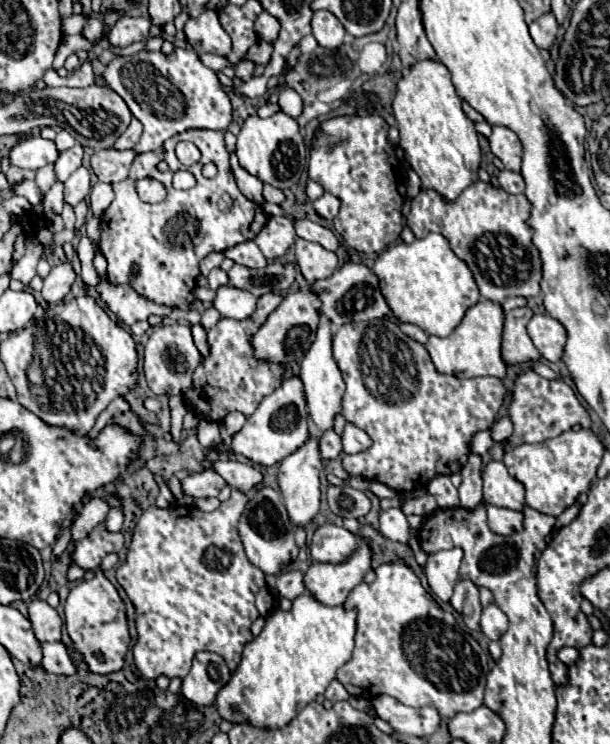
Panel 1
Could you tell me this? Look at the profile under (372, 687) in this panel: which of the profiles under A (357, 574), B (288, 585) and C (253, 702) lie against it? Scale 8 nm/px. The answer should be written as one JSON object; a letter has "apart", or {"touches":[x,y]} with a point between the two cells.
{"A":{"touches":[350,591]},"B":"apart","C":{"touches":[353,638]}}

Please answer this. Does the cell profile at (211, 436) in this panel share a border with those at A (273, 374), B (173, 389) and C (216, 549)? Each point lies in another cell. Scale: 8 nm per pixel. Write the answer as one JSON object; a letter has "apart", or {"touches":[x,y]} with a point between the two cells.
{"A":{"touches":[211,419]},"B":"apart","C":"apart"}

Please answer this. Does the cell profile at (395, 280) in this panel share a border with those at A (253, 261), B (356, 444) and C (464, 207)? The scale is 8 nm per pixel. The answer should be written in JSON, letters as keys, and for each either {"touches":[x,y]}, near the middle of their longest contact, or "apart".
{"A":"apart","B":"apart","C":{"touches":[457,256]}}

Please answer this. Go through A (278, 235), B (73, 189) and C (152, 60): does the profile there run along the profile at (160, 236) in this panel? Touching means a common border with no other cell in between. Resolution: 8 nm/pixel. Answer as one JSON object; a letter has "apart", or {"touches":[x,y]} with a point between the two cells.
{"A":{"touches":[260,228]},"B":"apart","C":{"touches":[179,133]}}

